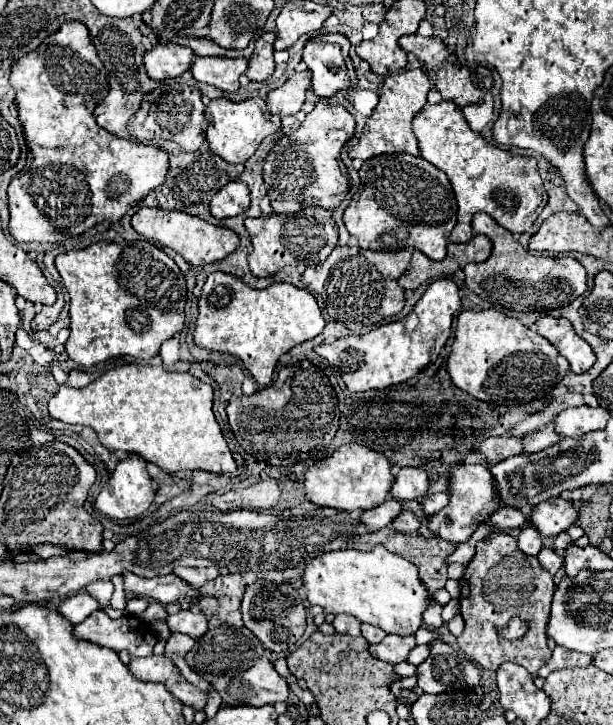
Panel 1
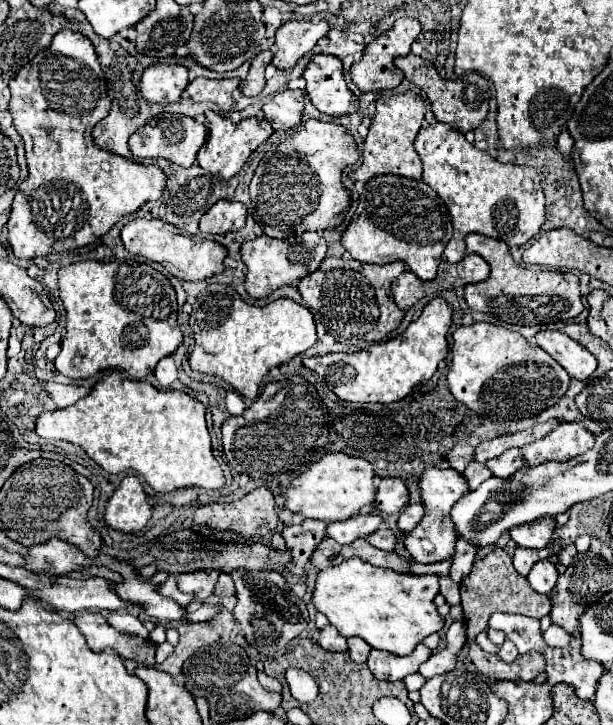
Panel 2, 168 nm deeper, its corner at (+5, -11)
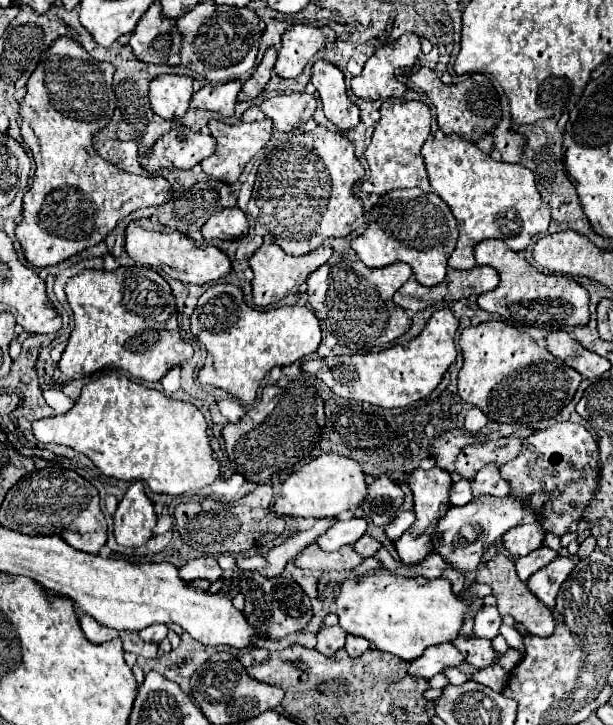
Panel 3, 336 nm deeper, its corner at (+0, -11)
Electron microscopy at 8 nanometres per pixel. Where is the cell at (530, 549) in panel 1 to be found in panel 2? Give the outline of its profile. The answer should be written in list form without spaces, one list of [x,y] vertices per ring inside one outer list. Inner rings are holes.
[[[516,548],[512,560],[514,560],[514,568],[522,574],[522,576],[528,576],[530,568],[538,562],[538,560],[544,560],[548,558],[550,550],[548,548],[540,548],[540,550],[530,550],[530,548]]]

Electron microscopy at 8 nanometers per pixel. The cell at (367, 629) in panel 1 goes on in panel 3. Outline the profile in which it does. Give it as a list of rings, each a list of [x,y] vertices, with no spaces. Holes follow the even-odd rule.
[[[347,634],[347,644],[345,644],[345,650],[351,658],[357,658],[361,656],[365,650],[369,648],[369,642],[361,636],[353,636],[353,634]]]

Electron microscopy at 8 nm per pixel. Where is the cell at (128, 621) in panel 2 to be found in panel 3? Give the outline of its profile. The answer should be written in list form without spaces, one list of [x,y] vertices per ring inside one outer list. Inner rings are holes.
[[[151,624],[147,628],[143,628],[139,632],[139,636],[143,636],[143,640],[151,640],[151,642],[161,642],[163,638],[167,638],[169,628],[165,624]]]

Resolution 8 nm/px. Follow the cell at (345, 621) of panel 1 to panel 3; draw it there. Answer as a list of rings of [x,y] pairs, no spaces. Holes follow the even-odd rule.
[[[323,626],[317,632],[317,650],[323,656],[333,656],[337,650],[345,646],[345,636],[347,632],[341,626]]]

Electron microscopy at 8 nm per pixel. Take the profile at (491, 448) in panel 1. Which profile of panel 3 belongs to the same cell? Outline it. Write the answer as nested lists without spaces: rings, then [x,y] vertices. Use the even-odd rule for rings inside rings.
[[[459,480],[449,490],[449,504],[451,506],[465,506],[469,502],[471,502],[471,482],[469,480]]]

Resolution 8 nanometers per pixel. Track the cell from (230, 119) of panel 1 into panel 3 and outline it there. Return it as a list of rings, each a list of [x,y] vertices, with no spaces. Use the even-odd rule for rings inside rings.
[[[265,118],[265,120],[257,120],[257,122],[251,122],[251,124],[237,124],[237,126],[229,126],[229,124],[223,124],[219,120],[211,120],[209,122],[209,134],[217,140],[217,152],[203,160],[201,166],[203,166],[203,172],[217,178],[217,180],[223,180],[227,184],[233,184],[239,180],[245,164],[271,140],[271,120]]]

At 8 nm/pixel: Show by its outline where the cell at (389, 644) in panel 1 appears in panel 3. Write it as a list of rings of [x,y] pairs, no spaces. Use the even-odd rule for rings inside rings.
[[[439,644],[439,648],[427,648],[427,652],[411,662],[411,674],[421,678],[433,678],[435,674],[441,674],[445,668],[455,668],[461,662],[465,662],[465,656],[451,644]]]

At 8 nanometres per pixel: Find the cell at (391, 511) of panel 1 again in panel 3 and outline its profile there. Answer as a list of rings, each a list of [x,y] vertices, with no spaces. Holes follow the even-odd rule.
[[[341,518],[323,536],[319,536],[315,542],[319,544],[321,550],[333,552],[333,550],[339,550],[341,546],[355,544],[365,534],[365,530],[367,530],[367,520],[363,520],[363,518],[343,520]]]

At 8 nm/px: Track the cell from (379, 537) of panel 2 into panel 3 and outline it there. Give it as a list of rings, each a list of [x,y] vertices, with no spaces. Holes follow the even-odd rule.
[[[361,536],[361,538],[353,544],[353,550],[355,550],[355,552],[359,552],[363,558],[373,556],[379,548],[381,548],[381,544],[379,544],[377,540],[373,540],[371,536]]]

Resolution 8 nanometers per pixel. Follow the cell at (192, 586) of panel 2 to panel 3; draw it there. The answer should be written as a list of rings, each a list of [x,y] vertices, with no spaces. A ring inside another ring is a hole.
[[[193,558],[189,560],[185,566],[179,568],[179,574],[183,576],[183,580],[197,580],[197,578],[207,578],[211,582],[215,582],[221,576],[221,568],[217,564],[215,558]]]

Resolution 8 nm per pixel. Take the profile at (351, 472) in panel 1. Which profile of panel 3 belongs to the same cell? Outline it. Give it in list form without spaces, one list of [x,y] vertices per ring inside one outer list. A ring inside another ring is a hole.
[[[321,454],[291,472],[281,492],[273,504],[273,512],[277,516],[301,516],[301,518],[335,518],[347,510],[357,508],[367,494],[365,474],[351,458],[343,458],[339,454]]]

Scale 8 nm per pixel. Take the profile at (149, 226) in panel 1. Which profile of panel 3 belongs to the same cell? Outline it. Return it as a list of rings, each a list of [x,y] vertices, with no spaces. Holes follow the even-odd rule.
[[[139,218],[139,220],[129,222],[129,226],[125,230],[125,250],[127,250],[129,258],[133,258],[137,264],[149,266],[149,268],[159,268],[167,276],[171,276],[179,282],[187,282],[187,284],[199,284],[199,286],[209,284],[231,272],[231,260],[219,248],[215,248],[211,244],[197,246],[191,238],[187,238],[175,230],[169,230],[165,226],[153,224],[149,218]]]

